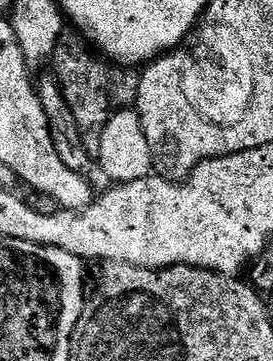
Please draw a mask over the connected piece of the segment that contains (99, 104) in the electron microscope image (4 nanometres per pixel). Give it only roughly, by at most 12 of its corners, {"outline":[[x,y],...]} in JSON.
{"outline":[[64,32],[52,53],[58,88],[84,136],[111,118],[108,64]]}

